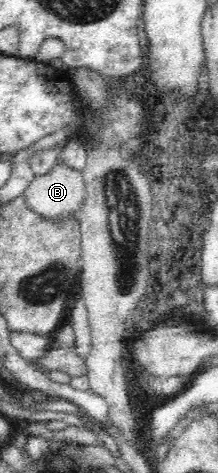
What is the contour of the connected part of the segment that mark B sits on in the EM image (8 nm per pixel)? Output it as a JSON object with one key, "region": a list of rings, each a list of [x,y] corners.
{"region":[[[57,160],[52,170],[46,174],[35,176],[34,180],[23,192],[27,206],[48,220],[62,220],[66,215],[74,214],[79,220],[77,213],[82,208],[82,202],[86,198],[86,183],[80,170],[68,168],[63,160]]]}

